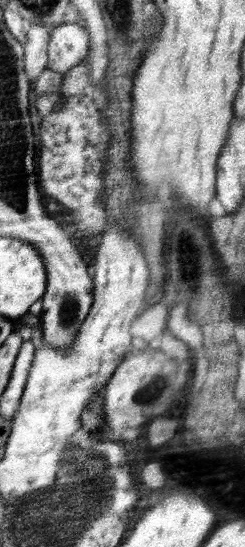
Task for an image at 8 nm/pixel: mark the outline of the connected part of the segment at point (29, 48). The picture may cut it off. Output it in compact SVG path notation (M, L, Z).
M29 22L29 25L24 43L24 63L28 79L36 84L48 62L47 48L51 29L40 23Z

